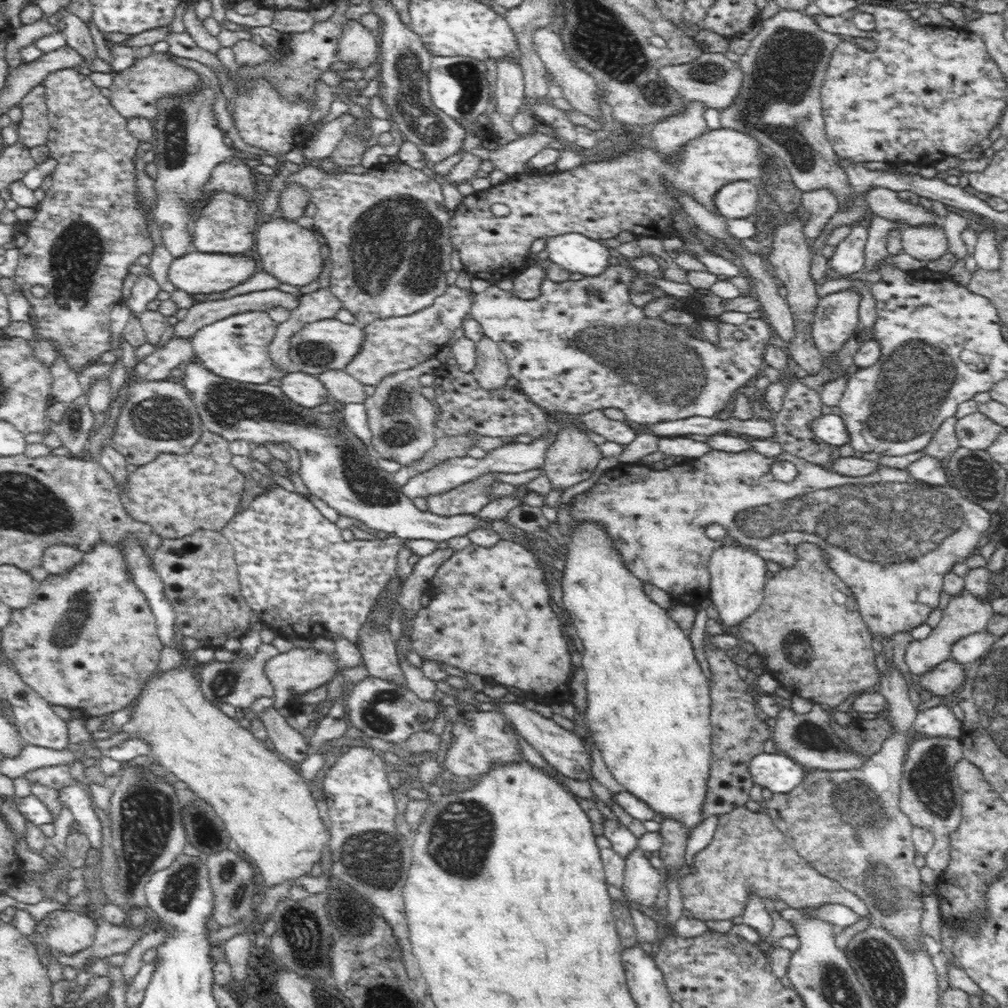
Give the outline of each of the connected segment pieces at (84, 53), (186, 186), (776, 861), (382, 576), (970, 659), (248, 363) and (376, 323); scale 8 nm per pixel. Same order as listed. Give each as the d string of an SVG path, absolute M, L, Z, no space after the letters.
M67 7L60 8L59 17L66 23L64 35L67 45L72 47L83 58L84 64L88 65L90 61L96 58L96 46L92 40L87 25L78 19L74 14L68 11Z
M208 84L204 86L204 90L198 96L186 96L186 98L164 98L164 96L160 96L159 100L156 101L157 115L152 120L155 132L155 142L152 144L152 149L155 154L154 161L158 165L158 172L157 177L154 178L156 204L153 208L153 215L158 223L164 246L175 259L193 250L193 230L190 228L189 220L187 220L189 216L187 216L186 201L199 193L199 189L206 184L207 180L210 180L211 172L218 164L222 164L230 156L246 156L246 159L256 159L260 161L260 164L273 168L276 168L281 162L271 155L256 155L229 148L224 144L224 132L218 128L215 113L212 112L212 104L214 104L214 90Z
M738 807L728 814L718 817L717 827L710 844L697 852L692 858L694 872L681 877L680 892L684 907L692 913L692 917L700 921L732 920L741 916L746 907L748 896L755 892L759 898L784 900L791 908L819 908L826 904L841 904L850 908L860 917L870 917L869 906L856 893L842 888L837 880L832 880L820 872L811 862L797 859L794 850L786 837L774 825L766 812L757 813L747 807Z
M274 487L273 489L274 490L268 490L268 492L264 494L260 494L260 496L256 496L249 505L248 510L244 510L237 514L237 516L234 516L234 518L229 520L228 524L225 524L222 530L220 530L234 547L237 577L241 585L241 595L245 598L248 606L260 616L260 620L262 620L268 628L272 628L274 632L278 632L278 634L284 634L284 636L292 636L292 634L302 636L302 634L304 634L304 636L310 638L310 640L314 640L314 638L318 638L318 636L324 636L324 638L344 636L348 641L357 643L360 628L362 628L364 622L368 620L371 608L375 604L377 596L397 574L397 558L398 552L400 552L400 549L403 547L403 538L390 535L387 538L379 540L354 539L352 541L346 541L342 539L341 529L336 526L335 522L324 518L318 511L318 508L307 498L298 493L288 492L288 490L285 490L283 487Z
M986 630L965 636L952 645L951 658L966 666L982 658L992 648L996 639L996 636Z
M244 311L197 330L191 346L195 360L219 378L254 384L278 383L287 374L274 365L268 352L276 331L277 323L266 311Z
M450 285L444 294L437 296L432 306L427 306L408 316L376 318L370 324L362 325L364 344L360 352L345 365L345 371L364 386L376 386L386 376L400 370L414 368L437 354L454 336L454 330L462 325L466 314L471 312L469 292Z

